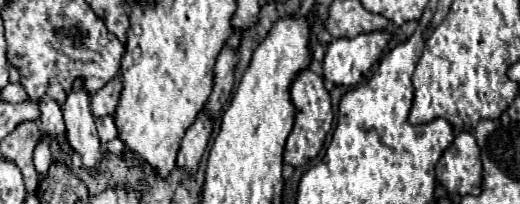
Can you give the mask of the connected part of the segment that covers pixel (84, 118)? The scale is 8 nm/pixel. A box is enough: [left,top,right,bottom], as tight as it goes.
[64,77,100,173]

